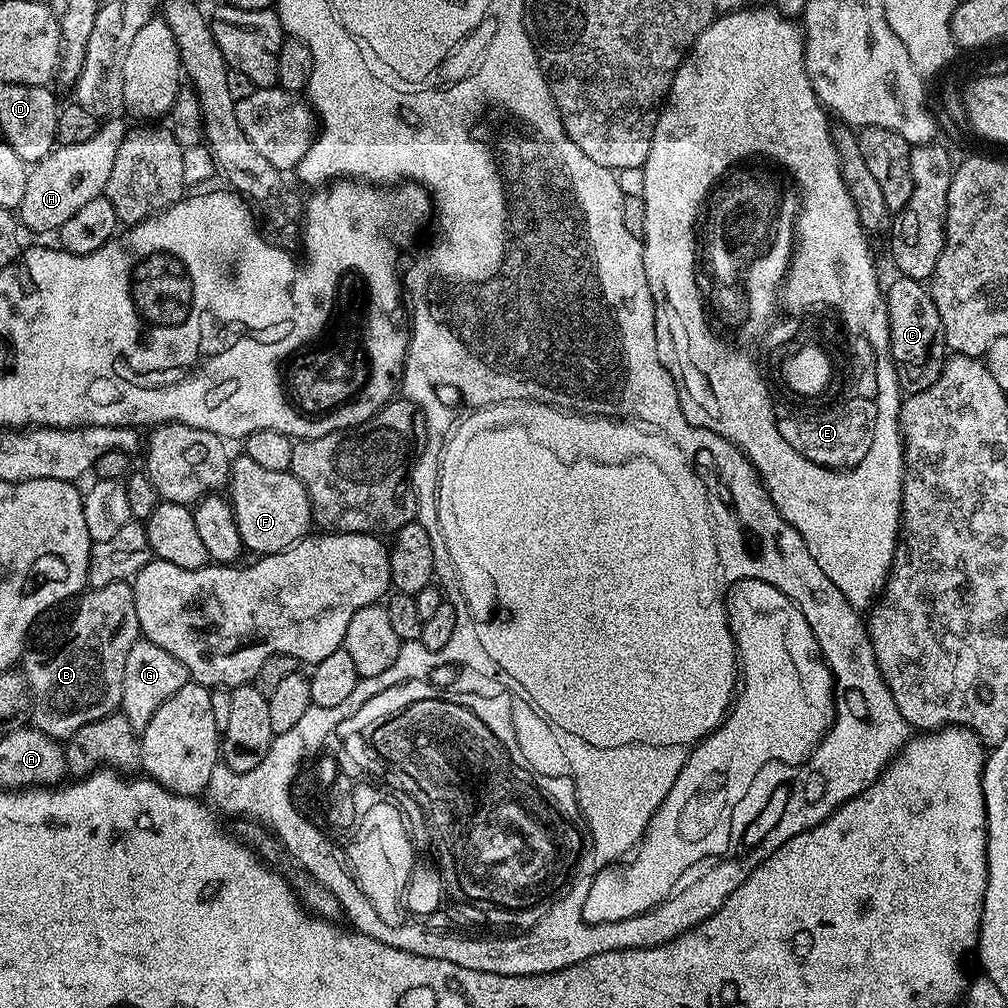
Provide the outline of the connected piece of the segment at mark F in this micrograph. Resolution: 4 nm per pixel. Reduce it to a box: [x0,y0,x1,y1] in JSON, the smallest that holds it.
[226,454,313,557]

